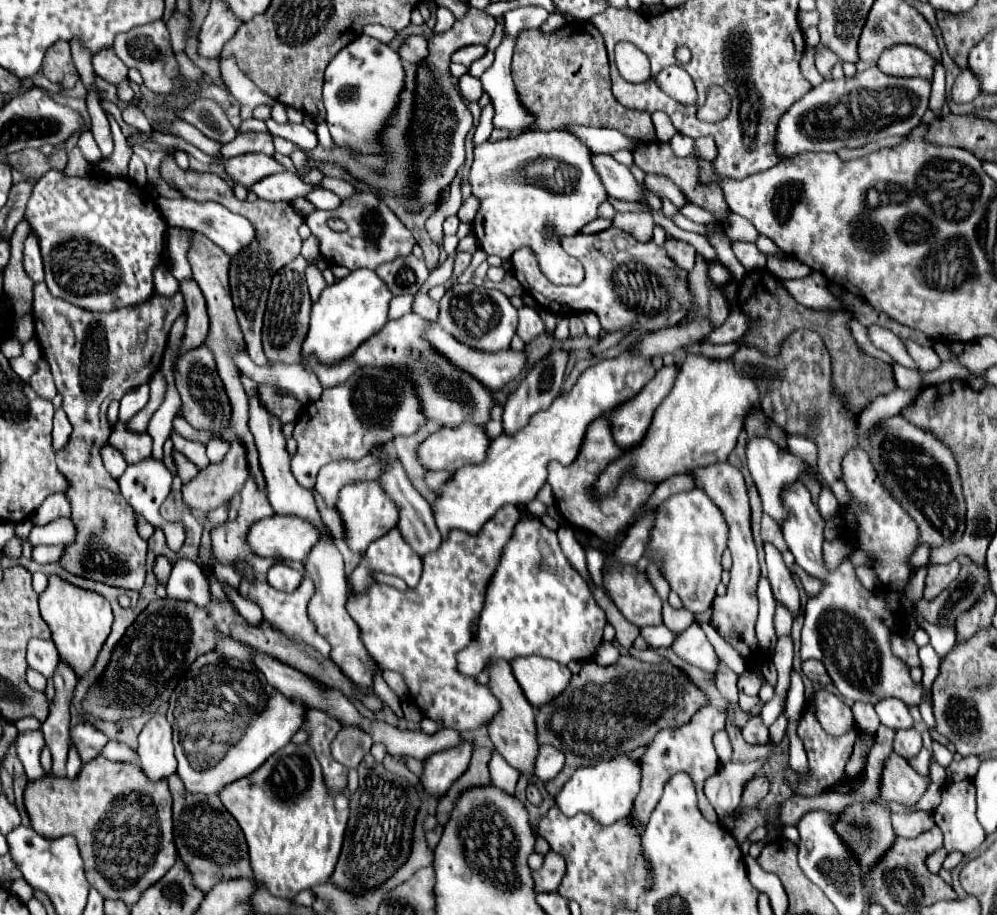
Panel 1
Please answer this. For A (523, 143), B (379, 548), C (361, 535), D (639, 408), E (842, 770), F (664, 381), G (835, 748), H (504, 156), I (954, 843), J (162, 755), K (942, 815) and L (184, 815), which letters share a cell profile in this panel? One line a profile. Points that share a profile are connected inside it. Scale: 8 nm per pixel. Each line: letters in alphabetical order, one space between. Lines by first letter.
A H
B
C
D F
E G
I K
J
L

